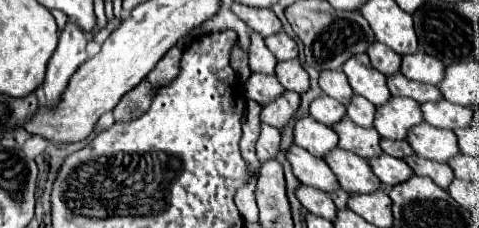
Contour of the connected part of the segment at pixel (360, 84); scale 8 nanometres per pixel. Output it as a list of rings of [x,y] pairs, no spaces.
[[[359,57],[347,59],[341,69],[347,75],[351,89],[357,95],[361,95],[367,101],[371,101],[375,107],[387,103],[387,99],[391,97],[383,73],[379,73],[377,69],[371,69],[371,65],[361,61]]]

